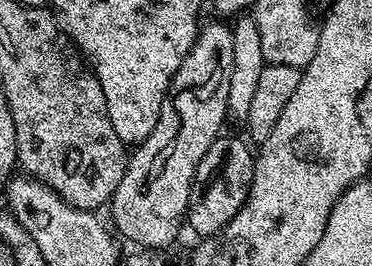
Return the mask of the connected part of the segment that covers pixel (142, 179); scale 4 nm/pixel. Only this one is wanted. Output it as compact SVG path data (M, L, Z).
M217 22L221 23L204 24L198 30L193 48L171 81L151 137L136 144L137 152L128 156L123 181L113 188L112 226L118 236L126 235L138 243L138 248L169 247L176 241L187 219L189 191L199 161L222 134L221 126L226 126L233 28L228 22Z

